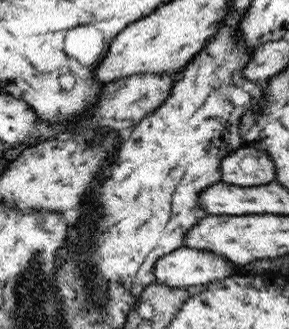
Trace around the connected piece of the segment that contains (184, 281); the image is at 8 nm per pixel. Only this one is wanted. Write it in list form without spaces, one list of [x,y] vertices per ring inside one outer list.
[[[178,248],[165,256],[159,258],[154,266],[154,276],[156,282],[177,289],[185,289],[190,286],[209,285],[215,281],[237,275],[235,272],[237,265],[227,262],[223,258],[215,258],[215,254],[207,254],[203,250],[195,248]]]

